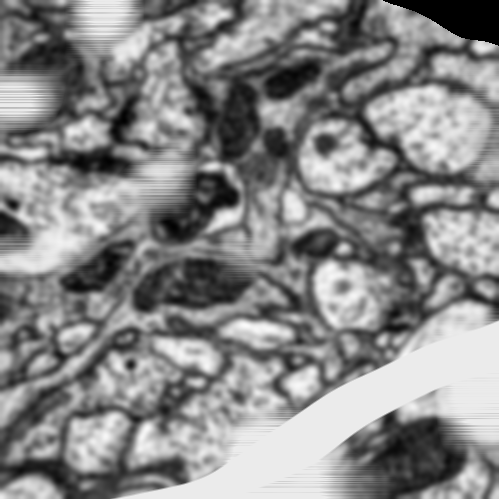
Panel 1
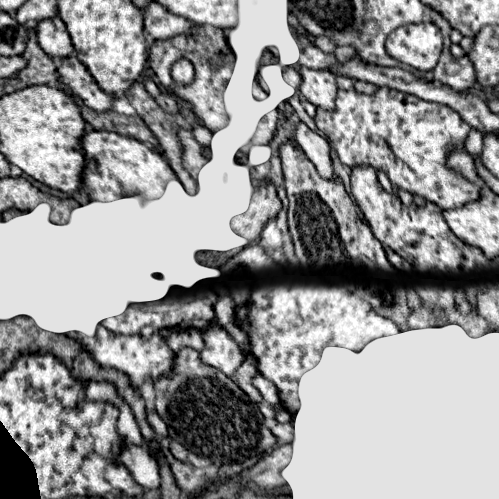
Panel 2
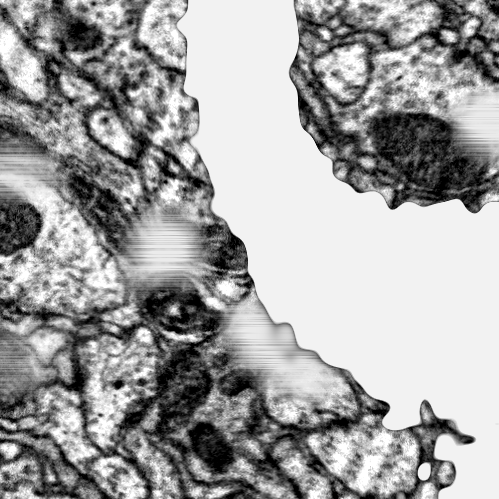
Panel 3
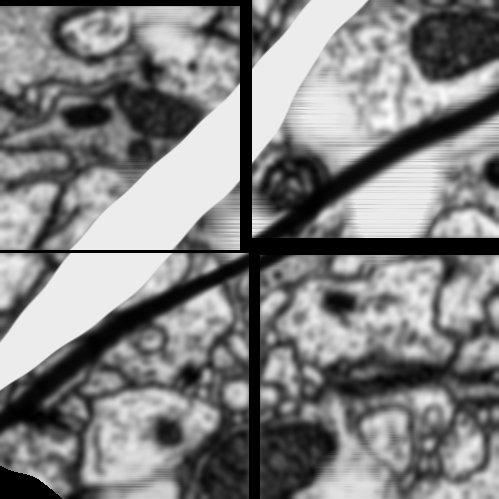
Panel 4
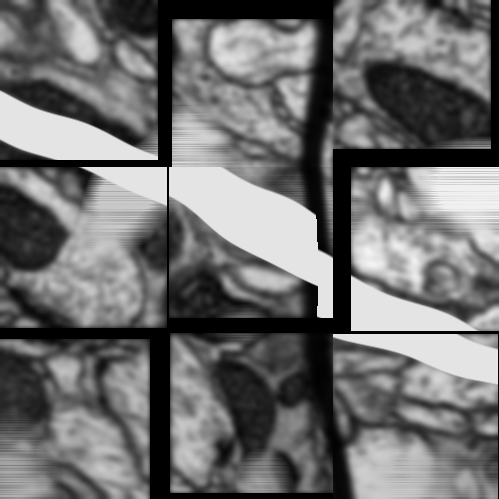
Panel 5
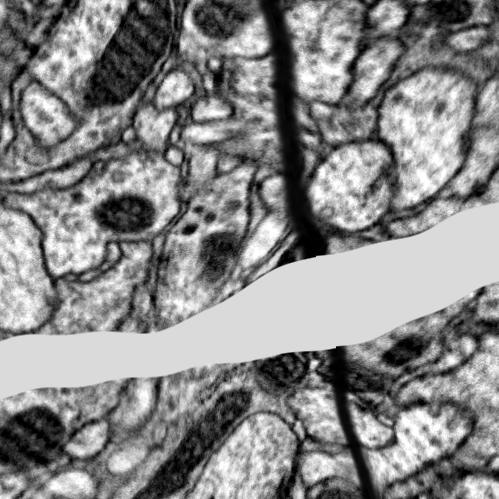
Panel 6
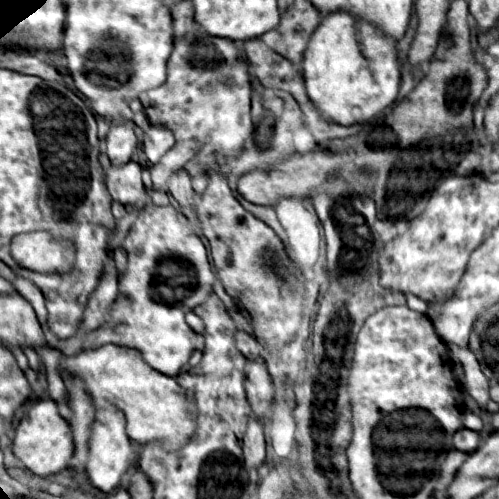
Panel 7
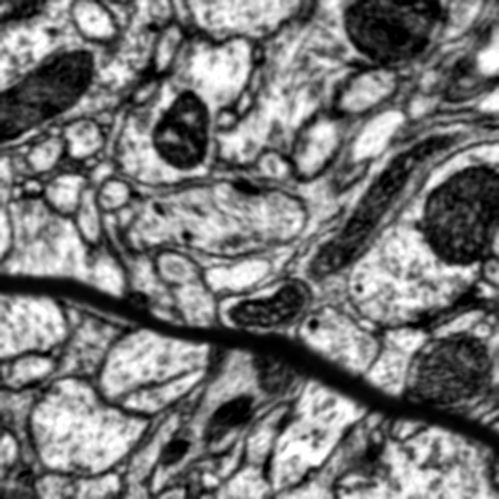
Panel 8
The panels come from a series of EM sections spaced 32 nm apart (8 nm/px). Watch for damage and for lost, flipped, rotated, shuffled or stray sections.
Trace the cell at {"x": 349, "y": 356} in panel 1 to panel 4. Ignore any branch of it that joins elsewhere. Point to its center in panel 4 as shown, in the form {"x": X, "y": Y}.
{"x": 221, "y": 357}

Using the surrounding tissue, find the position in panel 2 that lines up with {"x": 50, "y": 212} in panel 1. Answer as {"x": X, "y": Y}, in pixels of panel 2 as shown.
{"x": 311, "y": 346}

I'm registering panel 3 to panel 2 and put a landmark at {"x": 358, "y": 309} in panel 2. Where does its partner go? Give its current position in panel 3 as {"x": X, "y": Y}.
{"x": 74, "y": 218}

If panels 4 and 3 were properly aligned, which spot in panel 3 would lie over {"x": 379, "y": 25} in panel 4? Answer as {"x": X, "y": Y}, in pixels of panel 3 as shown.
{"x": 15, "y": 274}

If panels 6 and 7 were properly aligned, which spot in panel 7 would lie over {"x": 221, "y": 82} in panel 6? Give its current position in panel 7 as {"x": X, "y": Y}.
{"x": 152, "y": 119}

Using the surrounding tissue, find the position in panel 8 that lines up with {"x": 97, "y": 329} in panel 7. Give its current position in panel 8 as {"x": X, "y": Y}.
{"x": 180, "y": 26}

